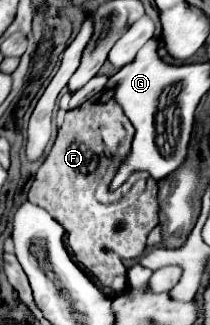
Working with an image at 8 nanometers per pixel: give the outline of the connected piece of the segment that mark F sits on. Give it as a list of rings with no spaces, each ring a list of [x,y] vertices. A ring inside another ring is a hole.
[[[109,90],[97,92],[95,96],[97,98],[89,98],[79,108],[65,114],[51,154],[35,174],[33,186],[29,190],[29,202],[45,208],[65,228],[75,260],[101,286],[119,294],[125,290],[127,282],[123,280],[123,260],[139,258],[145,250],[147,234],[157,226],[157,182],[147,176],[143,184],[137,182],[115,204],[99,204],[95,200],[95,190],[91,188],[97,188],[101,174],[109,164],[109,158],[103,150],[99,118],[105,116],[103,110],[109,108],[107,104],[115,104],[111,102]]]

